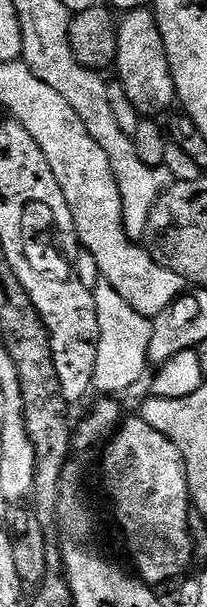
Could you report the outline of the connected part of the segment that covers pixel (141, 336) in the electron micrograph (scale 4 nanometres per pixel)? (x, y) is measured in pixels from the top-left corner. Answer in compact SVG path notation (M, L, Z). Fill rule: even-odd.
M100 280L99 286L94 286L93 292L96 301L97 323L99 324L99 341L96 343L96 366L93 367L92 383L94 392L99 395L119 395L126 389L131 389L143 377L143 372L149 369L147 351L151 338L151 321L142 317L121 295L117 295L115 288L108 281Z

